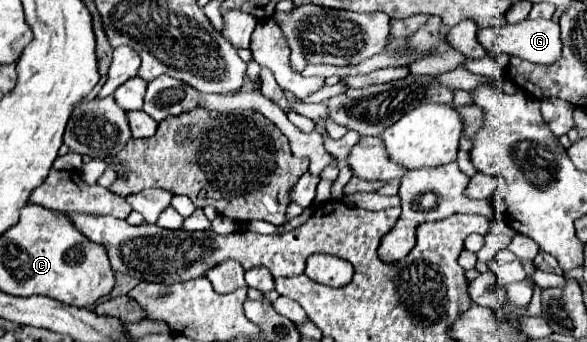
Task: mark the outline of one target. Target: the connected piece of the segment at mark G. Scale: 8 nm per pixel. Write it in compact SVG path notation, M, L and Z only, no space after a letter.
M524 20L518 24L504 24L504 26L488 26L478 30L478 42L490 52L490 54L506 54L506 56L518 56L528 62L538 64L552 64L558 62L562 56L562 40L560 40L560 26L554 20Z

